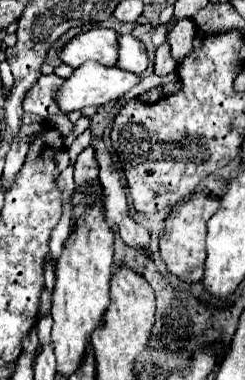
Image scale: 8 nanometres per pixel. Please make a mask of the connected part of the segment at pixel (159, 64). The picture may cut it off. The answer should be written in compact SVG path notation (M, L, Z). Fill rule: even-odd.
M162 45L156 49L156 59L154 59L154 73L156 75L168 75L176 69L176 61L170 55L170 45Z

